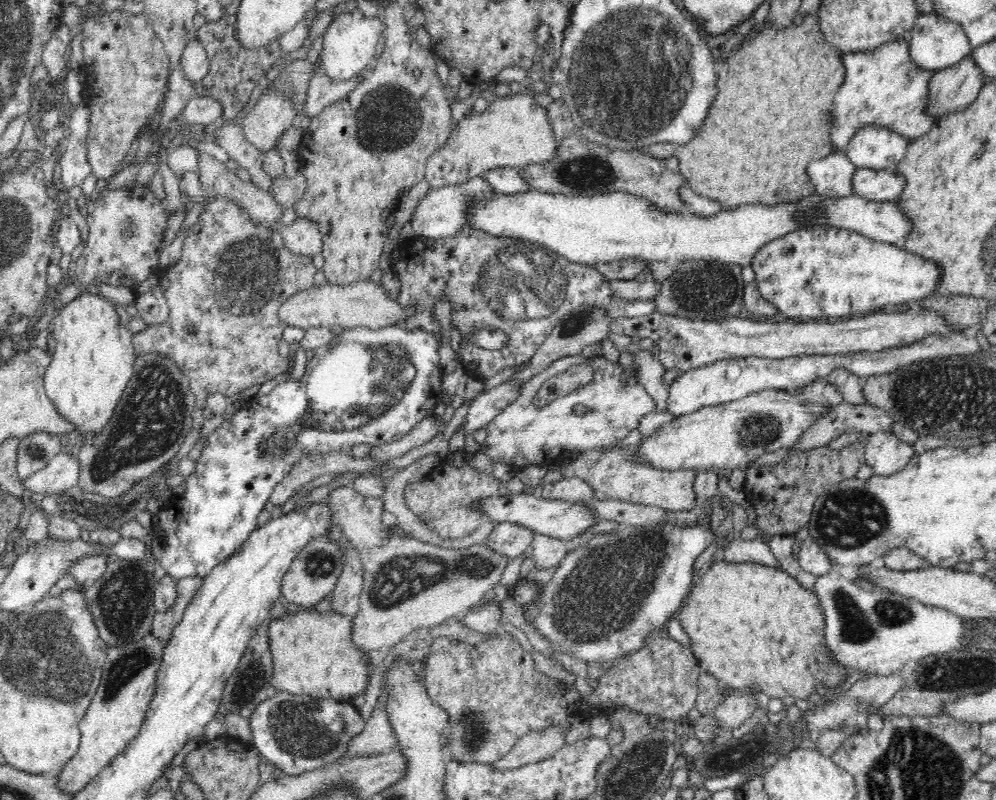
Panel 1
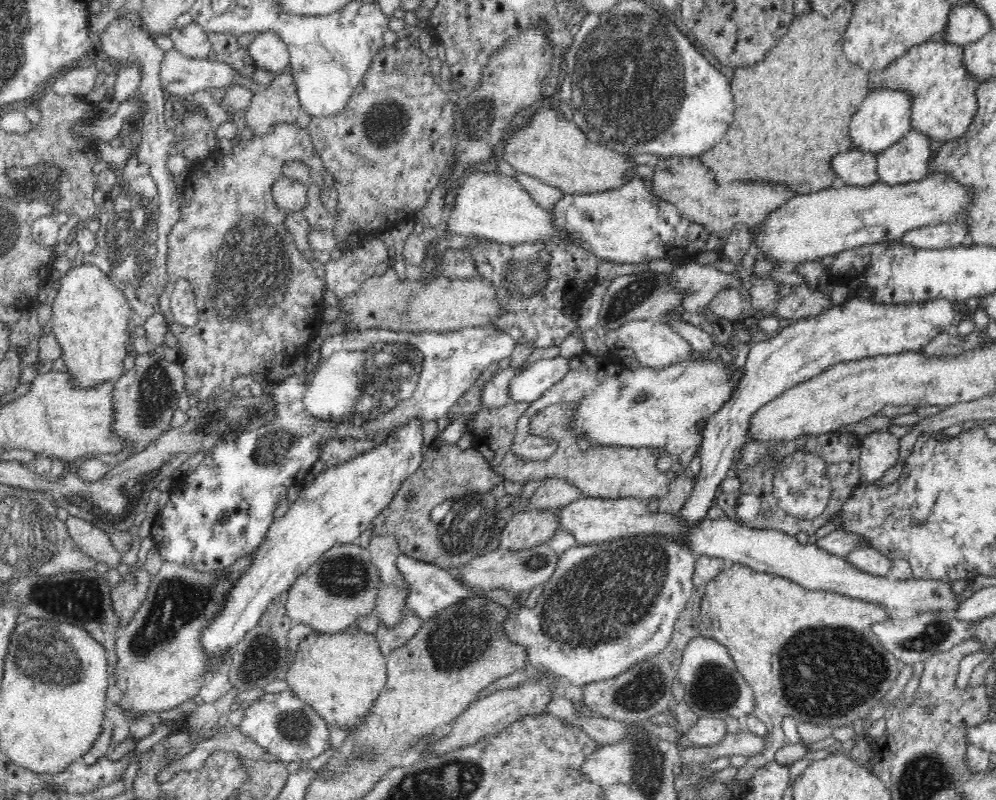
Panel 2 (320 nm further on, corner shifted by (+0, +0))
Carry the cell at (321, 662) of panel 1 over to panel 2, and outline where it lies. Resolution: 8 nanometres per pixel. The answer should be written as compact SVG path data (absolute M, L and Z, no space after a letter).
M348 626L336 635L312 633L302 641L294 655L294 663L284 679L295 696L312 706L312 709L330 724L350 733L354 726L362 725L371 714L372 706L387 682L387 660L380 651L374 634L358 626Z

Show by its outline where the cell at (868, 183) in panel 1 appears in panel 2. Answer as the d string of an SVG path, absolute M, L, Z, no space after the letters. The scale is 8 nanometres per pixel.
M912 129L877 156L879 181L896 186L920 182L930 174L930 137Z

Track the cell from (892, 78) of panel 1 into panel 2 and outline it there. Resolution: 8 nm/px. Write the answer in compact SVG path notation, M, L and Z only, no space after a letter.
M931 40L920 43L896 58L884 70L869 75L869 86L872 89L906 91L912 99L912 129L927 137L945 141L960 138L964 132L968 132L968 126L978 110L975 92L980 83L964 69L962 54L962 47L952 43L942 44Z

